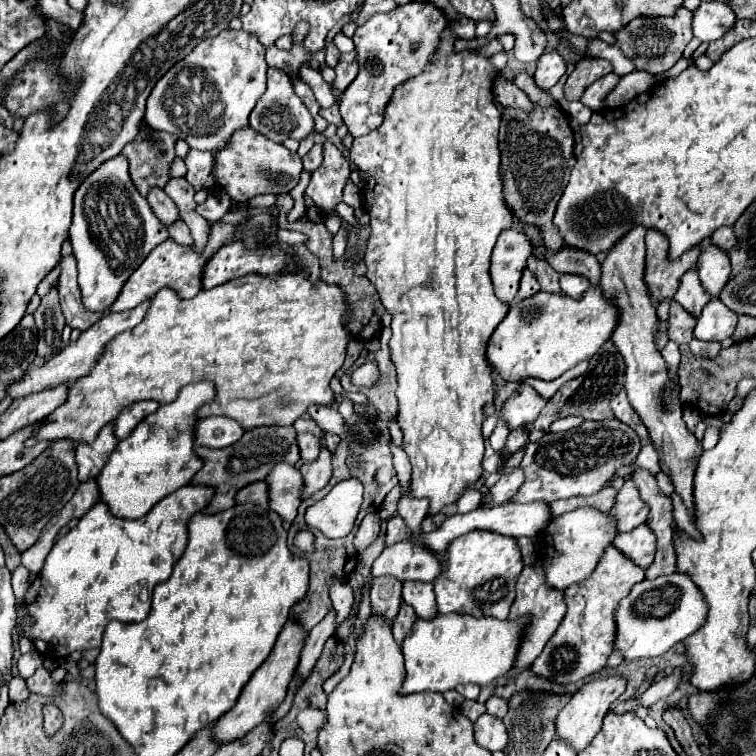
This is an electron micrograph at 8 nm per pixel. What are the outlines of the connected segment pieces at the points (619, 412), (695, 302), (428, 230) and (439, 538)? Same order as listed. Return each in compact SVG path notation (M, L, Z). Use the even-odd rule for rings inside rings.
M621 390L621 392L611 400L611 412L613 412L613 416L615 416L617 420L621 420L621 422L625 422L627 426L631 426L631 428L639 434L639 438L647 440L649 432L647 432L647 428L643 426L643 422L641 422L641 418L637 416L637 412L631 408L625 390Z
M691 268L687 270L681 280L679 280L679 288L675 292L675 300L693 316L699 316L703 306L707 304L711 296L705 292L705 288L701 286L701 280L697 276L697 270Z
M447 18L439 48L421 76L405 80L393 90L383 124L367 136L355 138L349 150L351 162L367 176L361 190L363 208L371 216L371 236L365 250L367 278L393 316L389 350L399 384L399 426L413 466L411 496L429 498L431 516L445 504L457 502L465 486L483 474L483 404L495 398L493 372L485 350L493 328L509 310L493 292L489 260L499 234L515 222L505 204L499 174L497 132L501 112L493 96L499 70L475 50L457 52L457 36L449 30L451 22L453 18Z
M531 502L531 504L501 504L501 506L493 506L493 508L487 508L487 506L479 506L477 510L473 512L467 512L467 514L453 514L449 516L439 528L435 528L433 532L429 534L421 534L415 542L425 546L427 550L433 550L435 556L441 556L445 550L447 550L447 544L467 532L473 532L473 530L487 530L487 532L495 532L495 534L501 534L501 536L509 536L509 538L519 538L519 536L537 536L545 524L551 520L551 514L549 514L549 506L545 502Z

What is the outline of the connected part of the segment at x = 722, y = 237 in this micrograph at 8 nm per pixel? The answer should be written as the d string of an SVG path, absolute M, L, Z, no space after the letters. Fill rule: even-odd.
M725 226L725 228L719 228L719 230L715 230L715 234L713 234L711 242L713 242L715 246L723 248L723 250L729 250L729 248L733 248L733 246L737 244L737 238L733 236L733 230Z

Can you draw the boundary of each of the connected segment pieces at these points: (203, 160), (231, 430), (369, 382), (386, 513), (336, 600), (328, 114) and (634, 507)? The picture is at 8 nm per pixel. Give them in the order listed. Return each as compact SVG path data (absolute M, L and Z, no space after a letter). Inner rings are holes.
M189 150L187 158L187 182L195 190L209 190L213 188L213 152L199 152L199 150Z
M205 416L199 418L199 424L195 426L193 434L197 446L227 448L245 434L245 428L241 428L235 420L229 420L225 416Z
M367 360L365 364L361 364L359 368L353 370L351 374L351 382L359 388L373 388L379 382L379 368L377 362Z
M397 484L389 494L387 494L382 506L381 510L378 510L378 515L381 518L381 521L385 521L390 515L392 515L397 509L397 501L402 496L401 486Z
M349 582L345 584L333 584L331 588L331 600L333 600L333 608L335 608L335 630L341 626L341 622L349 616L349 610L351 610L351 604L353 604L353 592L351 592L351 586Z
M333 104L331 108L321 108L319 112L329 124L335 124L335 126L341 126L343 120L341 120L341 114L339 114L339 104Z
M627 480L617 492L617 504L613 504L609 516L615 520L617 534L621 534L621 532L631 532L639 524L643 524L647 520L647 512L649 508L639 498L635 484Z

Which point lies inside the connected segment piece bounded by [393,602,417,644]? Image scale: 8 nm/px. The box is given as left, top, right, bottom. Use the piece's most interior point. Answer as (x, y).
(402, 624)

